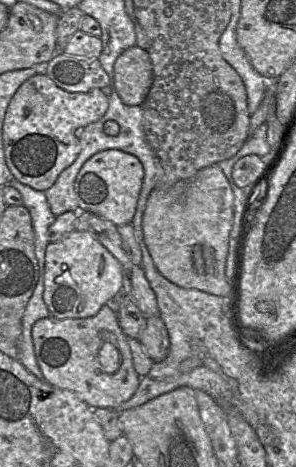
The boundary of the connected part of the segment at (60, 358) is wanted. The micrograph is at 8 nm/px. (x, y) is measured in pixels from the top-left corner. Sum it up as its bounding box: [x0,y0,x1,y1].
[32,304,141,409]

